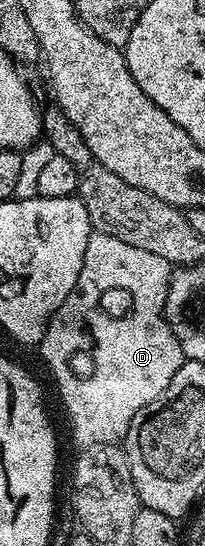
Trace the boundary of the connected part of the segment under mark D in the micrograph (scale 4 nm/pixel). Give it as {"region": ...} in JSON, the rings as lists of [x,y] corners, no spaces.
{"region":[[[91,231],[80,278],[50,319],[40,345],[42,356],[58,383],[78,446],[125,441],[132,418],[136,418],[152,398],[157,398],[168,382],[172,382],[172,374],[180,370],[184,362],[182,347],[166,321],[166,295],[171,275],[172,266],[160,258],[160,254],[148,254],[148,250],[128,246],[128,242],[120,242],[120,238]]]}

